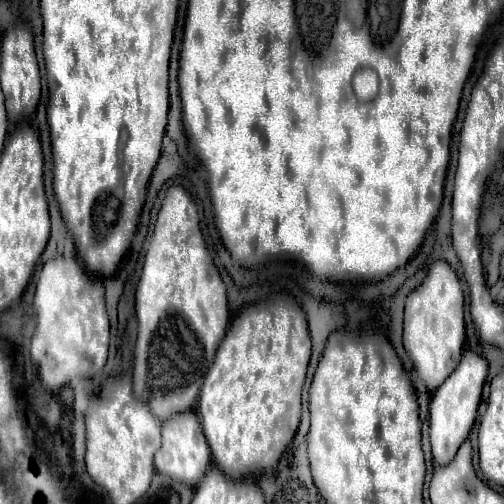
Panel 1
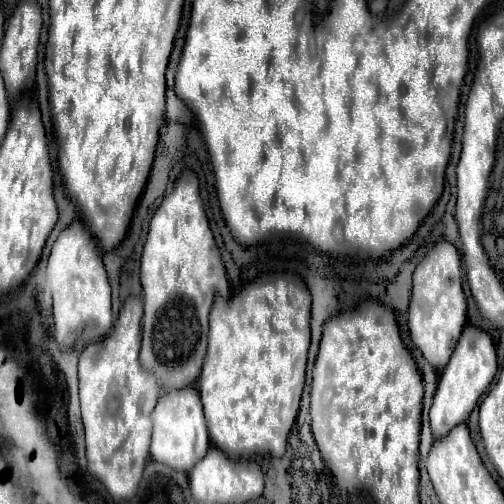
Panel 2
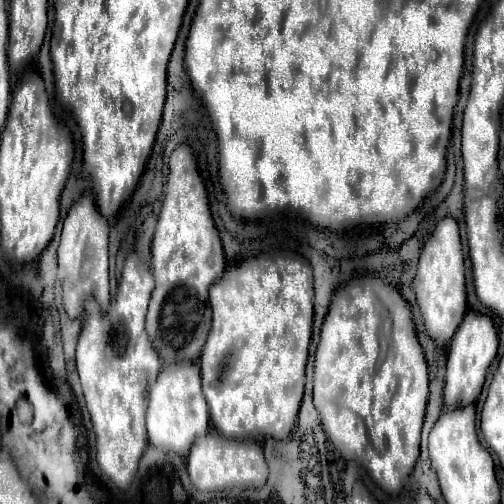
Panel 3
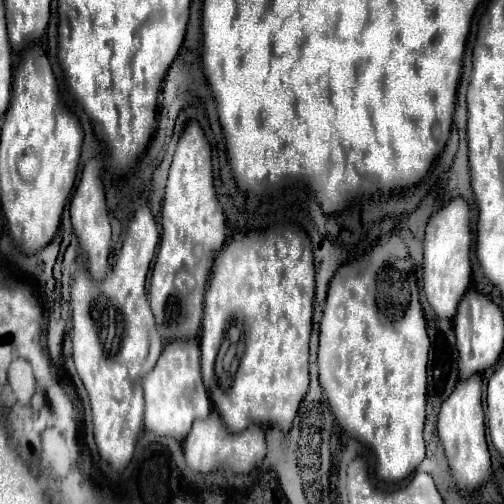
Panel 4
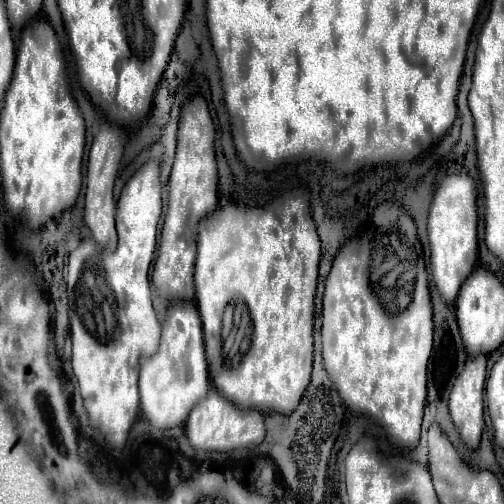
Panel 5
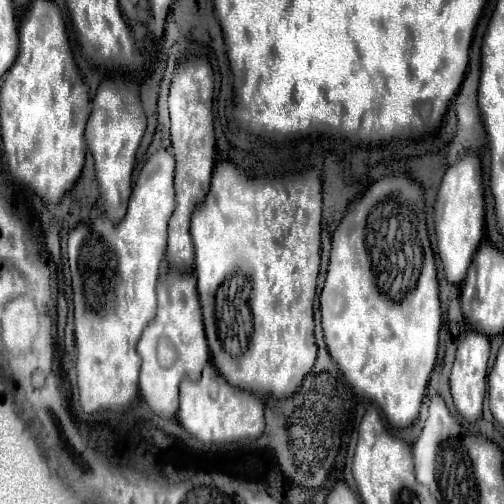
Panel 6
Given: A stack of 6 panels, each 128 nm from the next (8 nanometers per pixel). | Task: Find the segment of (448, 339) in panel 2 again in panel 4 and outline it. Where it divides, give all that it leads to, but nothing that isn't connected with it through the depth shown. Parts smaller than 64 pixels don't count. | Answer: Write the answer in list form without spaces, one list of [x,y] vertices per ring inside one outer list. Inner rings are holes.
[[[452,196],[448,202],[440,206],[438,212],[430,216],[424,236],[424,292],[438,318],[452,318],[456,314],[456,306],[462,294],[470,286],[470,248],[470,206],[464,198]]]

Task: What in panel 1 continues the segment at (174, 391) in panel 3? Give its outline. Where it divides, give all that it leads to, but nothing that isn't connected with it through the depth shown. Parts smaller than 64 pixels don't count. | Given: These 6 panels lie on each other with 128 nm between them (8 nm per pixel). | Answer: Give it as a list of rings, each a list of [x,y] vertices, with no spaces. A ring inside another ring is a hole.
[[[180,412],[180,416],[172,416],[172,420],[164,420],[162,428],[162,446],[154,456],[154,466],[160,474],[170,476],[172,480],[186,482],[190,486],[196,486],[210,466],[210,452],[208,442],[204,440],[204,430],[200,424],[198,414],[192,412]]]

